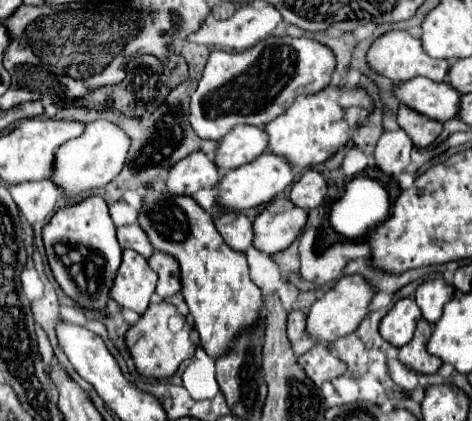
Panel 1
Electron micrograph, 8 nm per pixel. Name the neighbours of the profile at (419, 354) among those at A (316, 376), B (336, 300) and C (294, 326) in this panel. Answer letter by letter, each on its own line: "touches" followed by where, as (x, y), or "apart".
A: apart
B: apart
C: apart

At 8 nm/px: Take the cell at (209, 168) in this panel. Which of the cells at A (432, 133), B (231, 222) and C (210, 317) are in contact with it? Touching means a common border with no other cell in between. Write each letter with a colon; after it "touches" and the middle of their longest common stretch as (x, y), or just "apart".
A: apart
B: apart
C: touches (177, 194)

